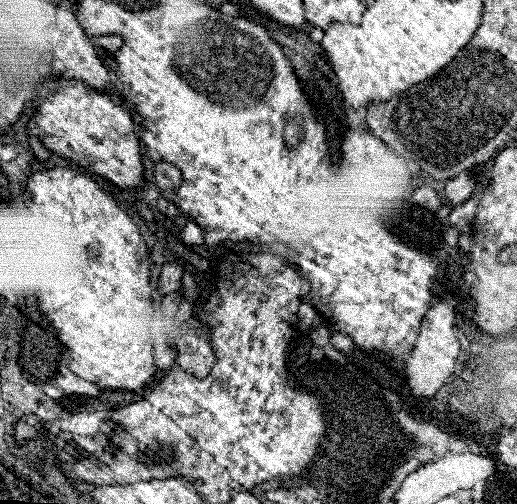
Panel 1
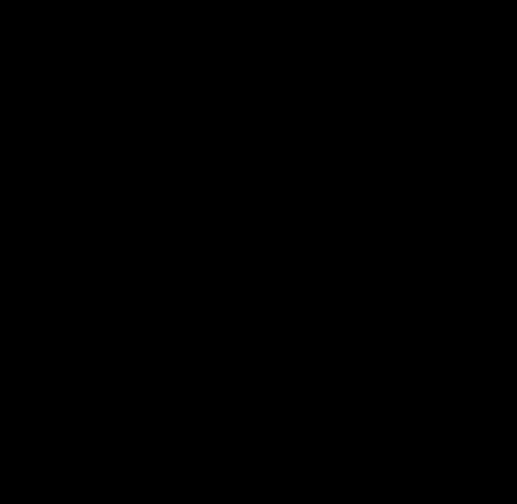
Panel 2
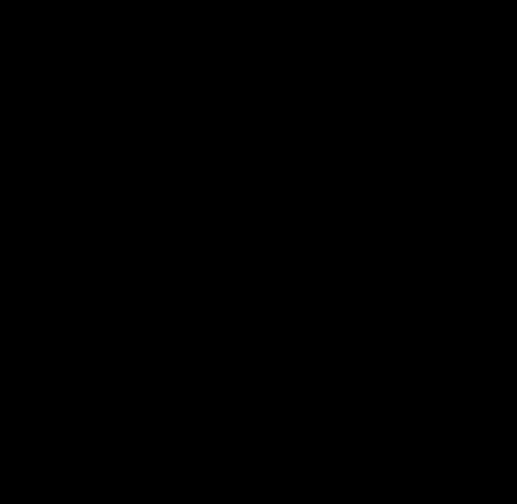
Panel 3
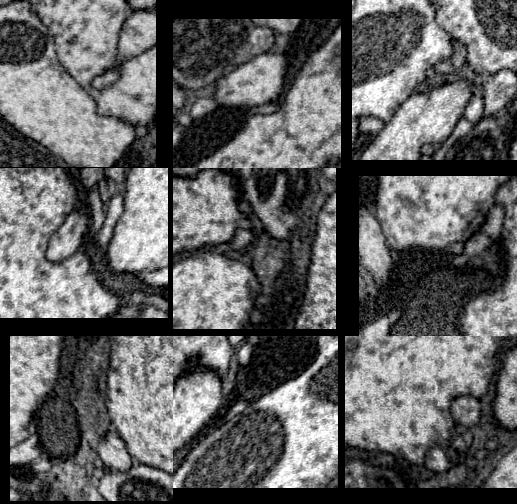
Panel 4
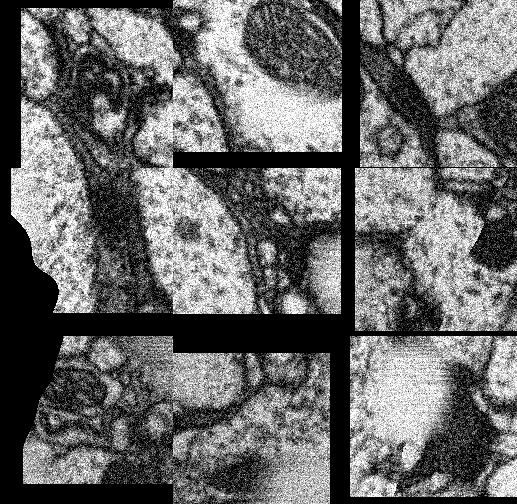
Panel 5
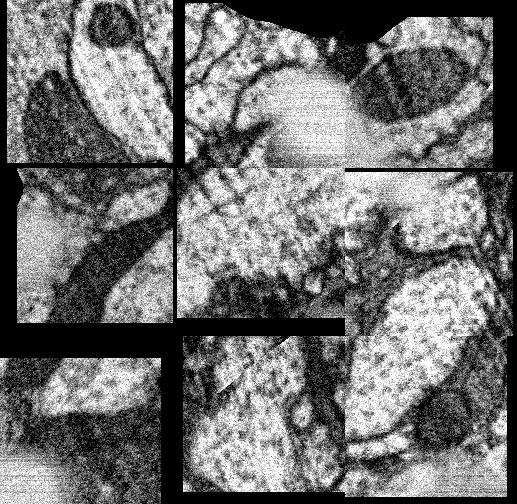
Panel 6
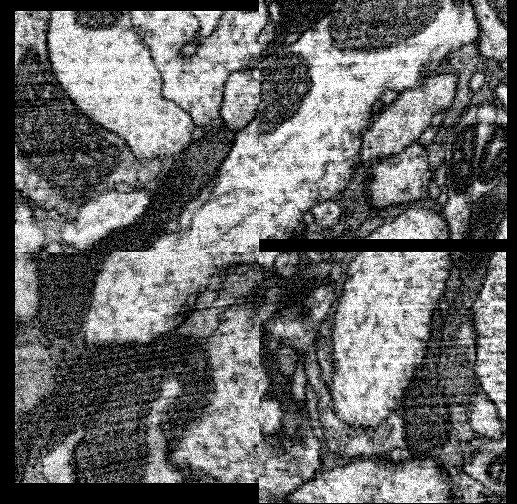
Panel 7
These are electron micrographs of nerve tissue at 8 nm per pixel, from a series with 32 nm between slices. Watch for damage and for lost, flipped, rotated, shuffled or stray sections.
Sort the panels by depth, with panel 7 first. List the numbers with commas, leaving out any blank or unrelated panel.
7, 6, 4, 1, 5

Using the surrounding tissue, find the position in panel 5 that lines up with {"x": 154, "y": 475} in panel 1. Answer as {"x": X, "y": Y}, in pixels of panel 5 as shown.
{"x": 244, "y": 496}

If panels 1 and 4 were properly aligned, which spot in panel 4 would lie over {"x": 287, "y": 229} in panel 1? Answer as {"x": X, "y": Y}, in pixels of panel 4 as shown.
{"x": 329, "y": 142}

